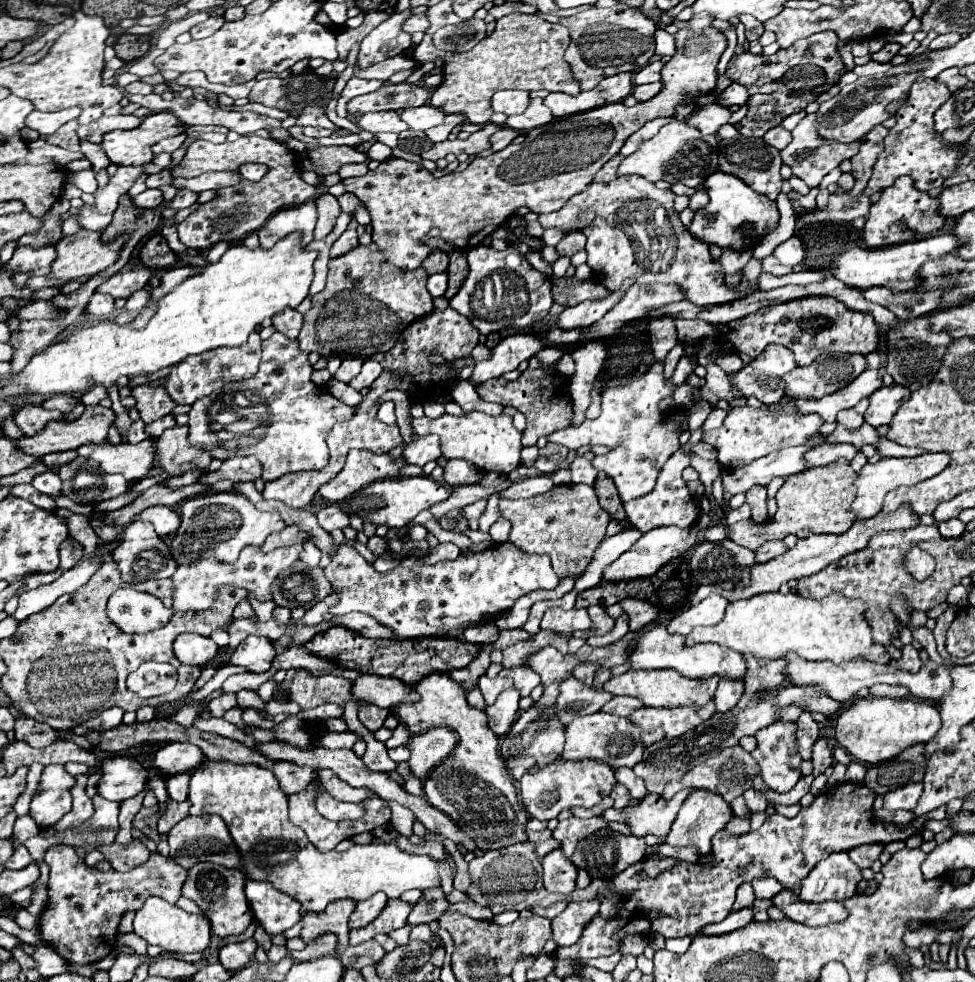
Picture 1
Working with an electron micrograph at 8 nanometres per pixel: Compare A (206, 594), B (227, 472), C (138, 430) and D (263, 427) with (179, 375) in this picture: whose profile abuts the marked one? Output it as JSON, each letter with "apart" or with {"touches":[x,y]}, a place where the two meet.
{"A":"apart","B":"apart","C":"apart","D":{"touches":[235,381]}}

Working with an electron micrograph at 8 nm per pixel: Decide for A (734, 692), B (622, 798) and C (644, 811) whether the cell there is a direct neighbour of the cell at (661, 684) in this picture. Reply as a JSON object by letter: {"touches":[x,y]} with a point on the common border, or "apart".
{"A":{"touches":[716,688]},"B":"apart","C":"apart"}

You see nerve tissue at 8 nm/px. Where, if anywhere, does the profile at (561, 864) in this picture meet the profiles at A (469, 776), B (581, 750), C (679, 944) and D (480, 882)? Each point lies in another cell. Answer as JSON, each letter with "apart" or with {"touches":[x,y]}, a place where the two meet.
{"A":"apart","B":"apart","C":"apart","D":{"touches":[541,877]}}

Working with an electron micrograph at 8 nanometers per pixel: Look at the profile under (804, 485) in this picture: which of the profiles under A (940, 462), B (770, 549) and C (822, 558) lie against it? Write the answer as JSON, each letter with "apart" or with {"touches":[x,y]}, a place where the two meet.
{"A":{"touches":[854,498]},"B":{"touches":[768,541]},"C":{"touches":[828,533]}}

